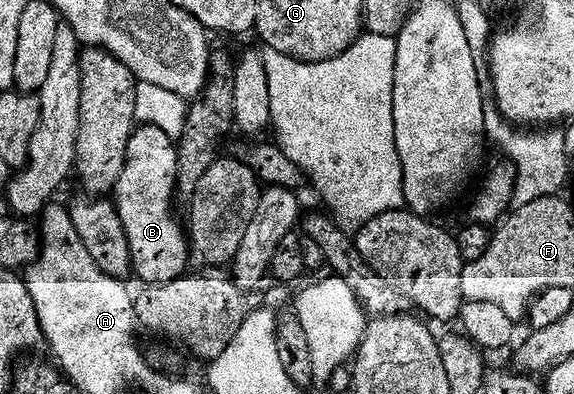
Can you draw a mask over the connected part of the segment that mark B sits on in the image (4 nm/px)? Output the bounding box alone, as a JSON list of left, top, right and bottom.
[112,126,192,285]

